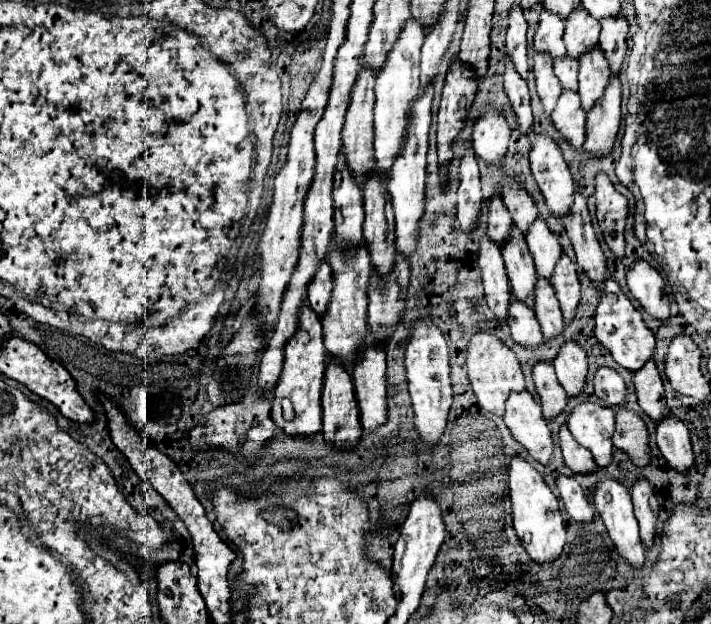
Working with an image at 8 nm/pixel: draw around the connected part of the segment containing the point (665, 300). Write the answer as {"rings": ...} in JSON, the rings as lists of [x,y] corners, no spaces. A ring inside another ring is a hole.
{"rings":[[[637,260],[627,272],[627,284],[645,312],[661,322],[669,322],[669,296],[665,292],[665,282],[657,270],[653,270],[647,262]]]}

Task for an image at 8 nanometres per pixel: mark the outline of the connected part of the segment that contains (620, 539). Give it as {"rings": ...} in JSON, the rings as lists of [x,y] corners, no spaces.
{"rings":[[[603,480],[595,490],[595,506],[621,558],[633,568],[641,568],[645,562],[645,548],[639,540],[639,526],[629,490],[615,480]]]}

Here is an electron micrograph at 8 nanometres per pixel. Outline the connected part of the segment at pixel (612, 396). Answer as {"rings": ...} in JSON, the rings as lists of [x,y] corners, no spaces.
{"rings":[[[599,368],[593,380],[593,388],[595,394],[607,402],[609,406],[621,406],[625,404],[625,396],[627,396],[627,384],[625,380],[611,368]]]}

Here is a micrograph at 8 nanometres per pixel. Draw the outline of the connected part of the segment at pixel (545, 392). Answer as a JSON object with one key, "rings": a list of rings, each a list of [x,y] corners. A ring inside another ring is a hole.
{"rings":[[[539,362],[533,368],[533,380],[537,386],[537,392],[541,396],[541,408],[543,408],[543,416],[547,422],[551,422],[553,418],[557,418],[559,414],[565,412],[567,408],[567,392],[563,390],[563,386],[559,384],[555,370],[549,362]]]}

